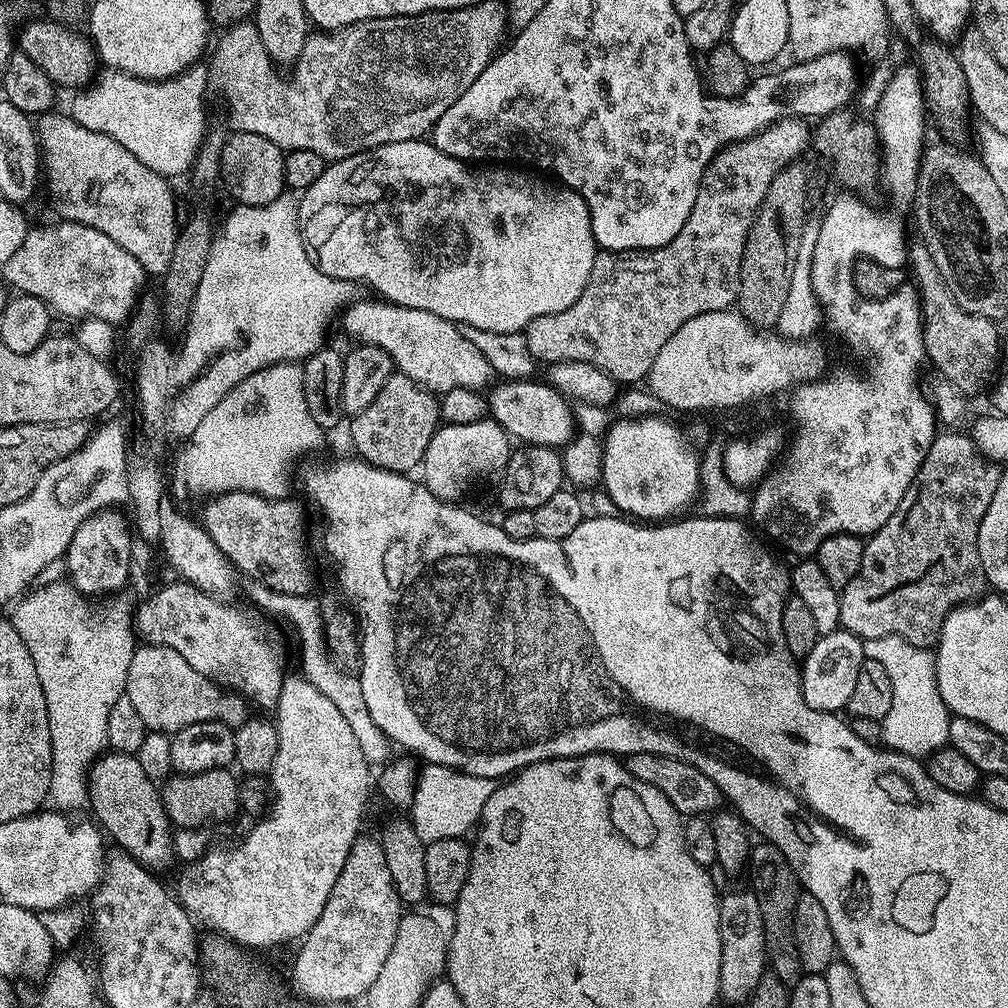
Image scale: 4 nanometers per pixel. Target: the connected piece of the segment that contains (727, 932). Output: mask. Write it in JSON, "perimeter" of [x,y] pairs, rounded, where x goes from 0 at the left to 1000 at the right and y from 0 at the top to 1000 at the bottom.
{"perimeter":[[[741,880],[714,889],[714,930],[714,988],[722,992],[741,993],[762,960],[760,931],[756,923],[756,903],[752,903],[752,891]]]}

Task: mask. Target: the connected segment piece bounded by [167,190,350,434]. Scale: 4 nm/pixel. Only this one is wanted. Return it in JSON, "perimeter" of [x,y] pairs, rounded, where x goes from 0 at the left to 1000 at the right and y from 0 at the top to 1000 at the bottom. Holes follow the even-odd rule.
{"perimeter":[[[284,188],[280,192],[276,192],[276,196],[272,196],[272,200],[264,200],[264,204],[234,202],[231,207],[231,210],[223,216],[222,223],[218,222],[213,231],[210,247],[207,250],[207,256],[204,257],[204,264],[200,268],[199,280],[196,281],[194,295],[191,296],[185,324],[181,329],[181,333],[187,337],[187,353],[179,353],[179,361],[187,361],[187,369],[179,369],[179,373],[183,373],[183,377],[190,377],[190,385],[183,385],[183,393],[179,393],[179,397],[175,397],[175,401],[167,401],[167,413],[171,413],[171,421],[167,421],[166,425],[175,425],[175,429],[186,429],[187,431],[187,425],[194,426],[196,419],[200,419],[200,415],[204,415],[204,411],[208,411],[208,407],[212,407],[210,385],[214,385],[214,393],[224,395],[226,388],[232,383],[236,383],[236,379],[240,379],[240,375],[244,375],[264,363],[279,359],[301,359],[307,353],[311,353],[319,343],[320,337],[317,336],[321,333],[321,323],[324,321],[325,315],[329,310],[333,308],[335,310],[347,298],[345,295],[346,279],[333,278],[331,275],[325,274],[313,264],[313,258],[303,246],[302,233],[298,231],[298,199],[289,189]],[[175,405],[183,405],[183,409],[190,409],[190,413],[179,413],[179,409],[175,409]]]}

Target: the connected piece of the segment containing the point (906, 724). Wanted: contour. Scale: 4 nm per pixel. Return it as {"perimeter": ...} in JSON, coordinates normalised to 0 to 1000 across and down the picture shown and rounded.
{"perimeter":[[[894,631],[858,635],[856,641],[858,652],[871,657],[871,661],[879,665],[879,673],[883,673],[883,704],[873,719],[876,741],[910,752],[920,752],[938,741],[940,738],[942,707],[931,688],[926,648]]]}

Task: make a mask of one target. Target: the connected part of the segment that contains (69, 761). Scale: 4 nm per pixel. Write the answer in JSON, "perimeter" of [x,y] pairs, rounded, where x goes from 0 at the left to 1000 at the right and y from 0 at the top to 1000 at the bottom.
{"perimeter":[[[63,578],[48,579],[45,583],[37,582],[29,586],[15,600],[16,608],[11,608],[10,614],[14,625],[18,625],[18,633],[26,637],[30,653],[34,653],[34,665],[38,665],[42,688],[46,688],[52,737],[52,771],[48,794],[53,803],[71,804],[67,802],[79,802],[87,798],[87,764],[92,755],[104,745],[107,737],[105,715],[109,712],[113,696],[124,689],[125,669],[129,669],[129,653],[133,653],[135,648],[137,632],[128,616],[126,619],[123,615],[103,615],[98,619],[91,612],[84,592],[70,578]]]}

